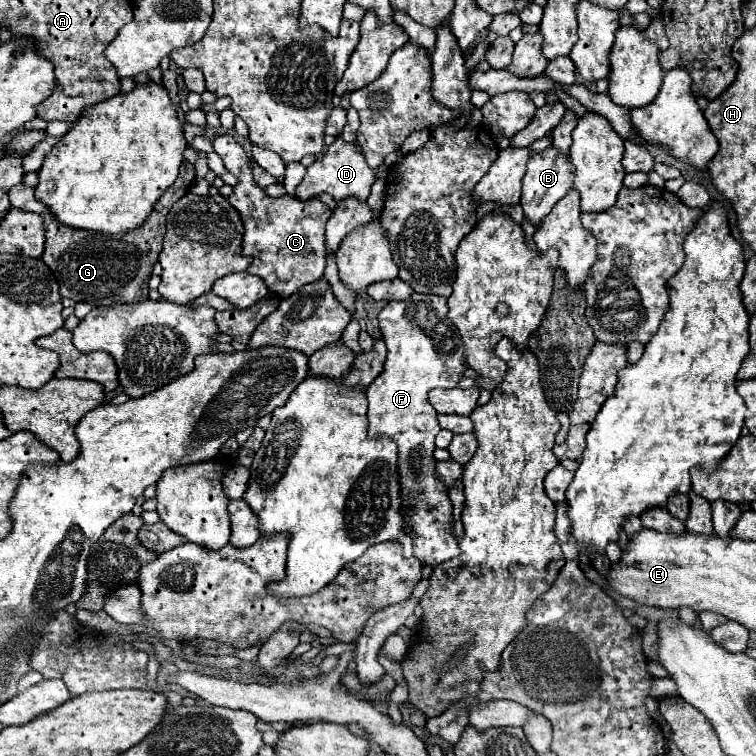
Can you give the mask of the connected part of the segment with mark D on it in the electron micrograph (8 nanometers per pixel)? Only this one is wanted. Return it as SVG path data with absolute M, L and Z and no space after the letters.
M336 137L336 141L328 147L328 151L322 155L322 159L318 159L316 163L312 163L308 167L302 183L296 187L296 195L298 195L298 199L310 199L320 193L328 193L336 201L342 201L344 197L358 197L360 201L366 201L374 181L376 181L376 173L366 163L358 145L348 143L342 137Z

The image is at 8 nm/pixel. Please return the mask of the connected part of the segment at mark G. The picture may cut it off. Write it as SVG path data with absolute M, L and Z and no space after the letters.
M184 161L178 173L178 179L156 201L146 223L142 223L140 227L128 233L104 235L104 233L86 231L86 229L74 229L74 227L62 225L52 215L52 211L46 211L44 213L46 249L44 249L42 261L56 275L60 283L60 295L72 301L92 303L94 307L116 305L116 303L138 303L138 301L148 299L148 279L152 275L152 265L158 261L158 255L162 249L166 215L170 207L180 197L186 195L194 177L196 177L194 165Z

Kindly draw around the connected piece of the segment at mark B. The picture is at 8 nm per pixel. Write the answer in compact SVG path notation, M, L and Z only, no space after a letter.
M556 147L532 155L528 161L526 177L522 181L522 199L520 199L526 219L530 219L538 227L538 223L552 211L556 201L560 201L572 189L572 181L574 181L574 165L570 163L570 155L560 153Z

